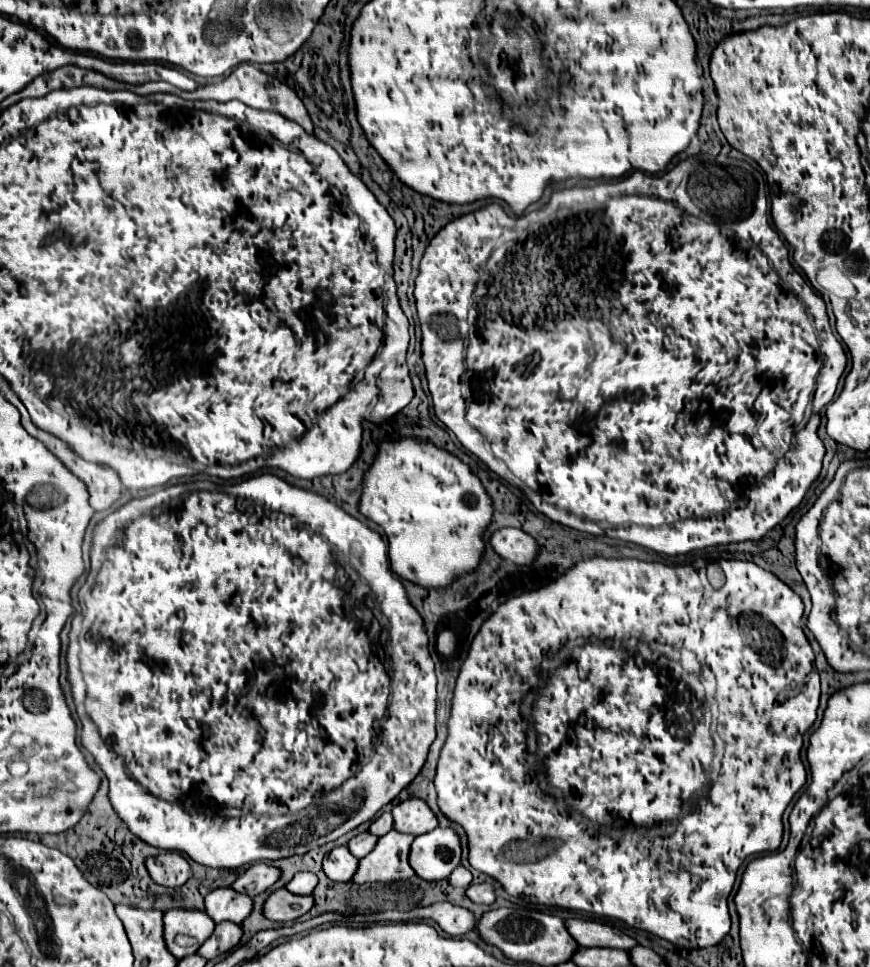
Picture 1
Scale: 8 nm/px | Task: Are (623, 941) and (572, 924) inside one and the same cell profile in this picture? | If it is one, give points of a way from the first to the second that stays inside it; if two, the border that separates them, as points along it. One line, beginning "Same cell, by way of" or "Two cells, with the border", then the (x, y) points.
Same cell, by way of (598, 934)

